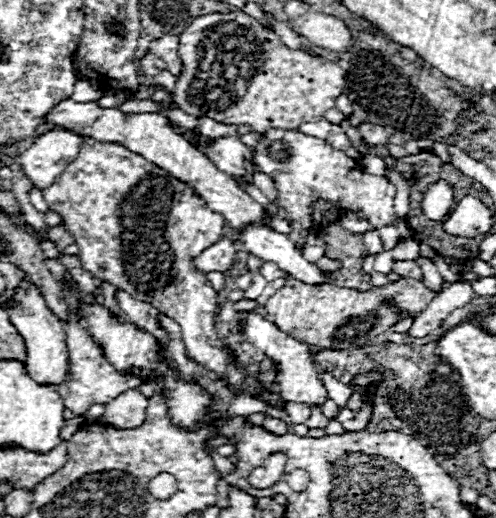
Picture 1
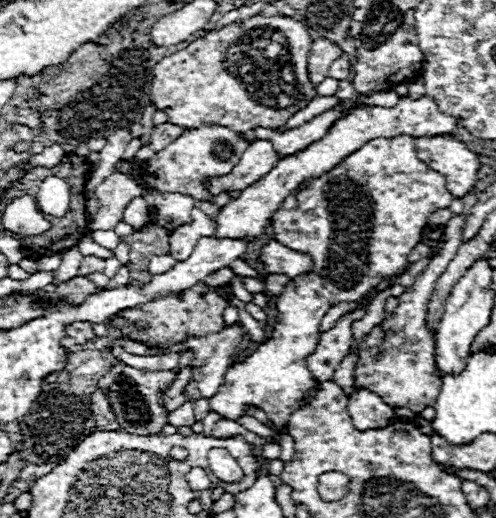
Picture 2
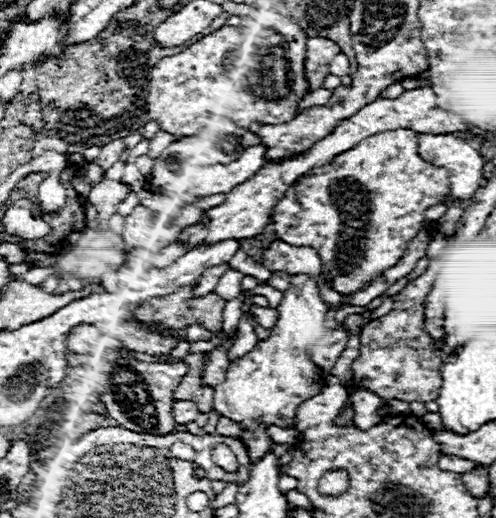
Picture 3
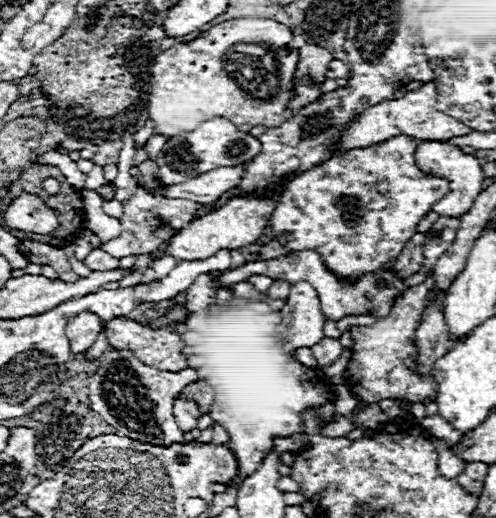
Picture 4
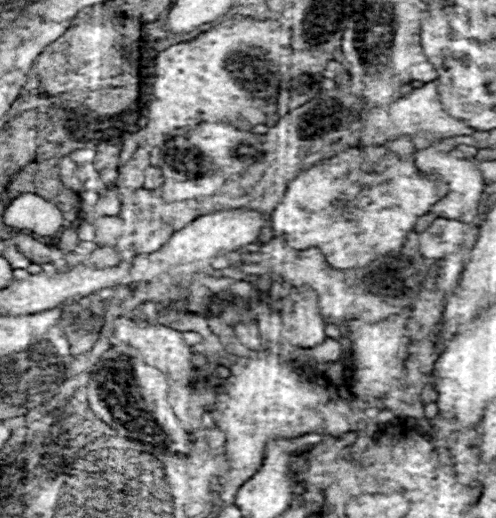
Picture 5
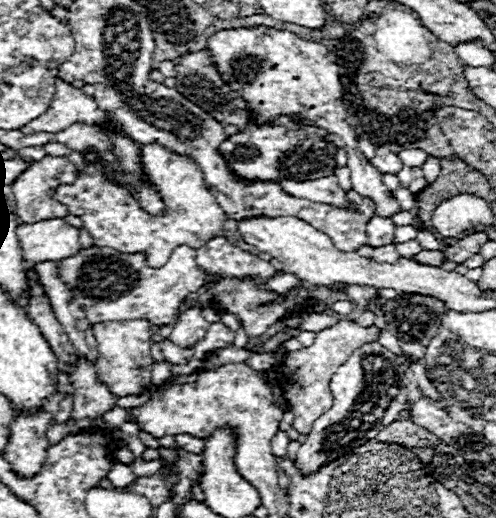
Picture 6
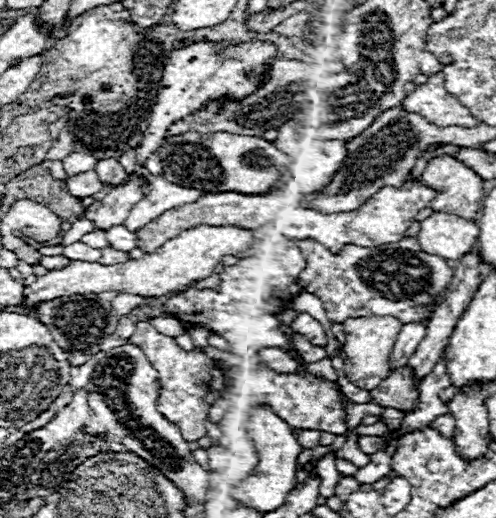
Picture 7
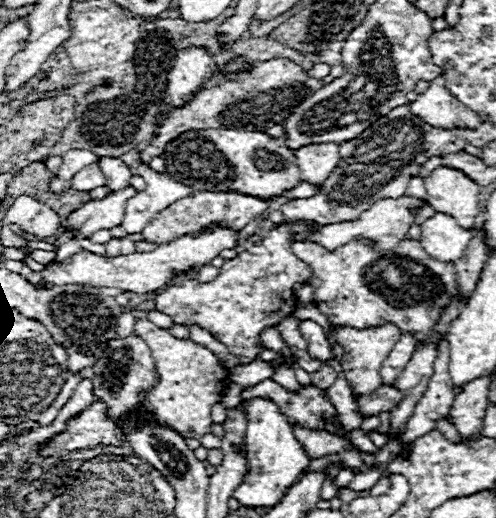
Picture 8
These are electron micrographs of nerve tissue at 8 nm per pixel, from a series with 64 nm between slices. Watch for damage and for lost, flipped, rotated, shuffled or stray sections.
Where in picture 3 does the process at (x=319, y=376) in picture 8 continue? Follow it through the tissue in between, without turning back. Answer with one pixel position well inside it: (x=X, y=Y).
(x=268, y=317)

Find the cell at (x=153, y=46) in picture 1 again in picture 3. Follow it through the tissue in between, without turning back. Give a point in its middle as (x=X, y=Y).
(x=321, y=50)

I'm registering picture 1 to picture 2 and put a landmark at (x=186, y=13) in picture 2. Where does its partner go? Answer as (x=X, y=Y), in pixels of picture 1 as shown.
(x=309, y=13)

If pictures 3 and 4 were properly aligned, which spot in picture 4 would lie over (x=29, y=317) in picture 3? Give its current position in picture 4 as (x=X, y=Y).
(x=31, y=312)

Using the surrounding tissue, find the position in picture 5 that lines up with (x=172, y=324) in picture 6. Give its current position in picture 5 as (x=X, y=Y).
(x=323, y=324)

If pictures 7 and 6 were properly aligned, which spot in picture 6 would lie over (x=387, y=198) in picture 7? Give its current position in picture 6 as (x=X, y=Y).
(x=109, y=203)

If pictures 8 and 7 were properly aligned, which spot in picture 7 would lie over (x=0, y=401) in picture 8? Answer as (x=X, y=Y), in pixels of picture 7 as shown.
(x=0, y=406)

